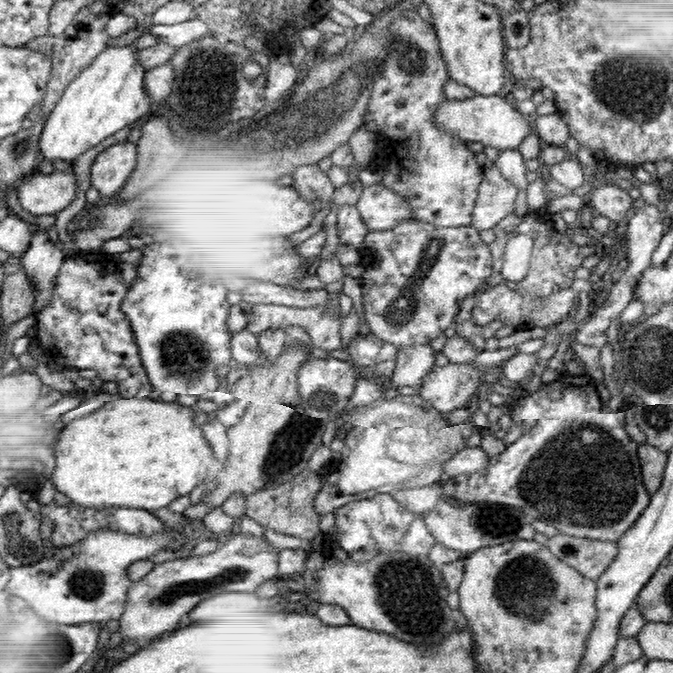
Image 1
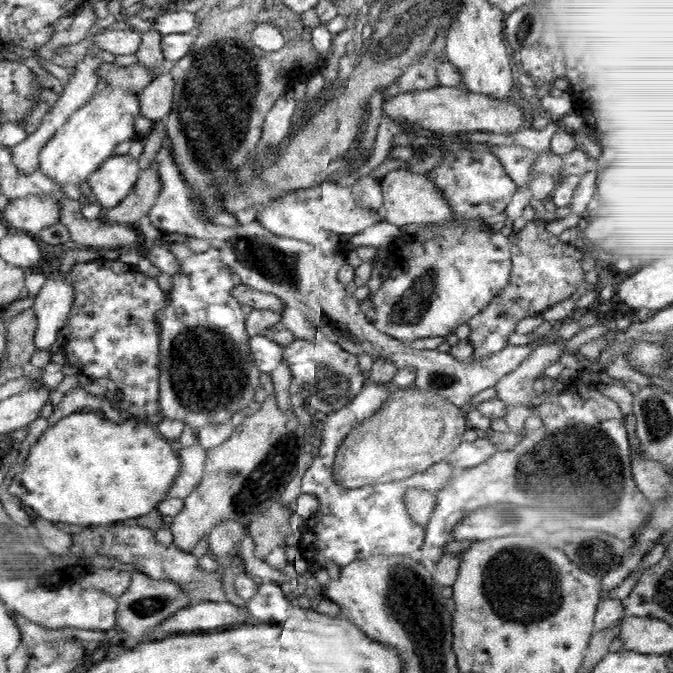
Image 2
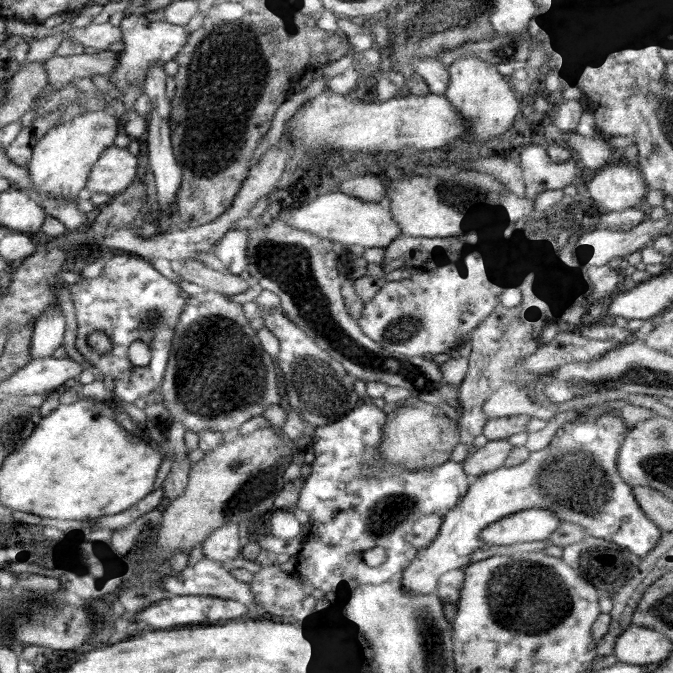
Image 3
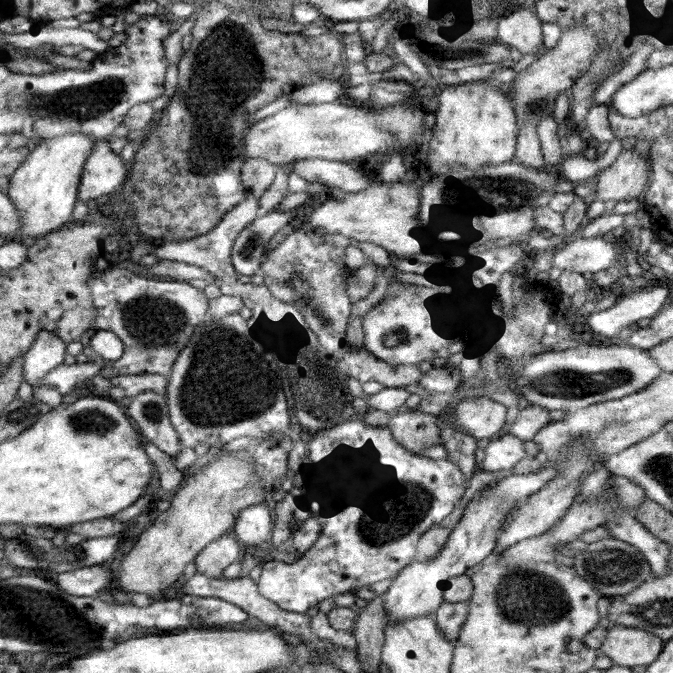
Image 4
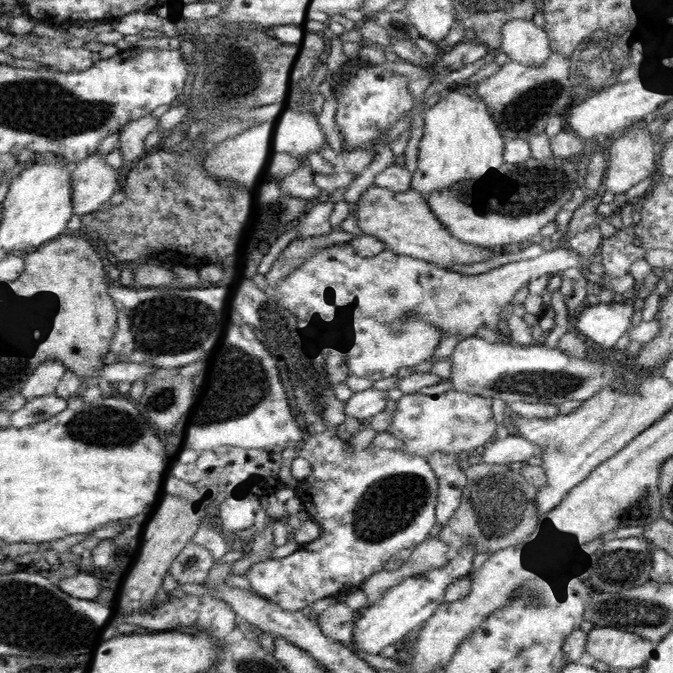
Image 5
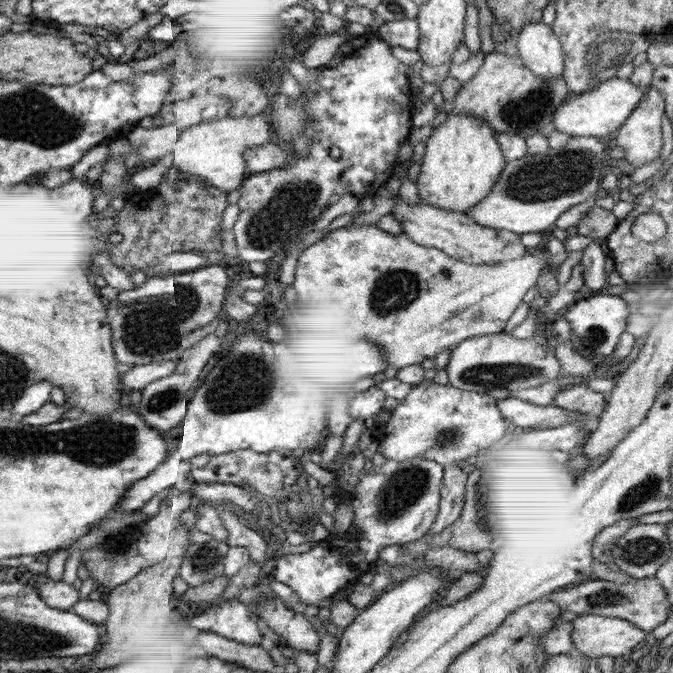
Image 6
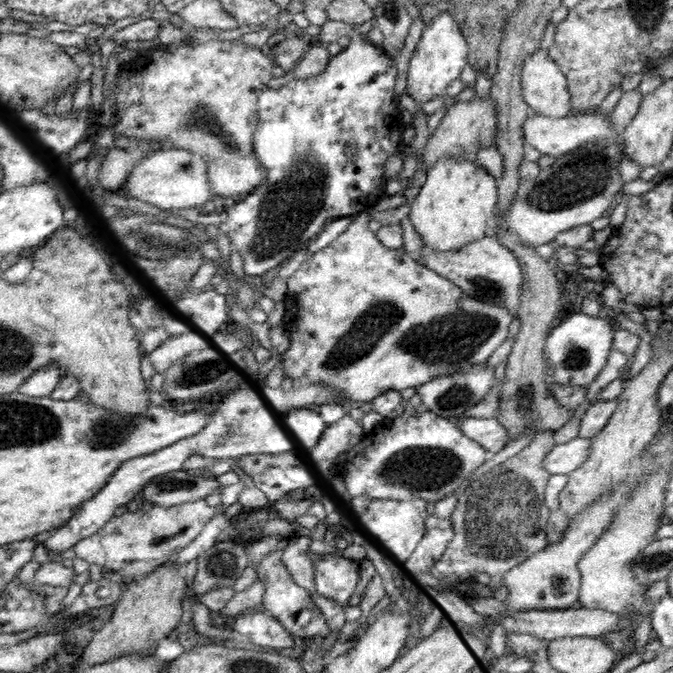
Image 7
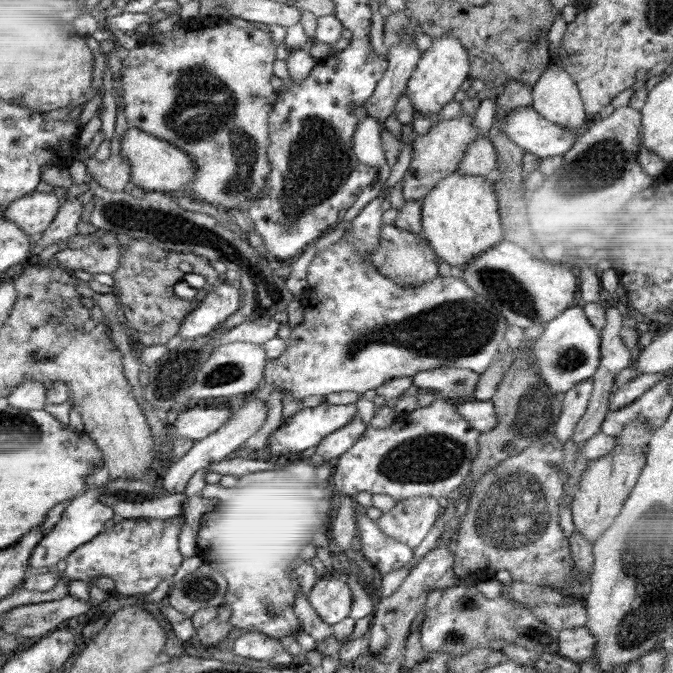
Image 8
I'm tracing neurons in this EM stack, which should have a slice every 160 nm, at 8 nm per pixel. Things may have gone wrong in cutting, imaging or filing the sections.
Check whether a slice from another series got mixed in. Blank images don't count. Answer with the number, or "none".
none

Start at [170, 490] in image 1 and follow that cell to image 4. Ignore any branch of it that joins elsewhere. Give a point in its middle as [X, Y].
[83, 462]

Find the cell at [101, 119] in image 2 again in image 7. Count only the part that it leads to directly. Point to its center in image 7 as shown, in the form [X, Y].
[27, 216]

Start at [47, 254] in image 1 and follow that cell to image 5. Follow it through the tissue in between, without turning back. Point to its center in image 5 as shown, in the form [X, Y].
[44, 381]

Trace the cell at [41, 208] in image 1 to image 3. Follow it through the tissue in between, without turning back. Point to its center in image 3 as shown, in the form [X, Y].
[15, 210]

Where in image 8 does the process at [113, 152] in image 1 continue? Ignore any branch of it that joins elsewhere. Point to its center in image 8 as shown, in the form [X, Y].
[34, 213]

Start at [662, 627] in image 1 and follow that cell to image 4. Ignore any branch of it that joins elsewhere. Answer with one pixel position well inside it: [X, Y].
[629, 647]

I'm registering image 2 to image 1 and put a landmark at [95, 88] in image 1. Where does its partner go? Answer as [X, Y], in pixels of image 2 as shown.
[107, 97]

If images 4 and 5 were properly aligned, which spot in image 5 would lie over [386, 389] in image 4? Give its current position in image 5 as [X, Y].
[378, 386]

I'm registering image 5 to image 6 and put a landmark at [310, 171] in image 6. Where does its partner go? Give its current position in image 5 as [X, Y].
[295, 177]

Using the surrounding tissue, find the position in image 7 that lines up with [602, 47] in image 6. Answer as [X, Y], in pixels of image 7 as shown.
[597, 62]

